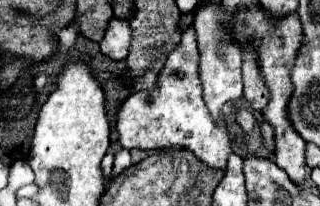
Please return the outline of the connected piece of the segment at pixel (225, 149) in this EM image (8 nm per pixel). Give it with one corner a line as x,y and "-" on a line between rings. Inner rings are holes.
193,26
181,32
181,42
167,56
163,70
157,76
153,90
135,92
123,102
117,114
117,132
123,148
141,148
141,150
165,150
171,146
181,146
191,150
205,166
215,170
225,170
232,150
232,139
229,136
229,122
235,113
232,102
223,106
225,124
217,124
209,114
199,78
199,48

